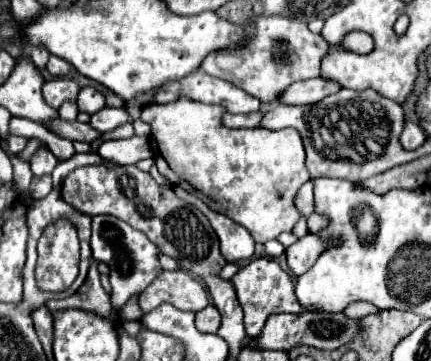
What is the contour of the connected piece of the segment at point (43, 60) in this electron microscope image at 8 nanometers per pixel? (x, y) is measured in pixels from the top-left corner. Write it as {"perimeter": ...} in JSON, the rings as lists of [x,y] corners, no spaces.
{"perimeter":[[[36,45],[36,47],[32,49],[30,57],[32,57],[34,65],[42,69],[42,67],[46,67],[46,63],[48,63],[48,57],[50,57],[50,51],[48,51],[46,47],[42,47],[42,45]]]}

